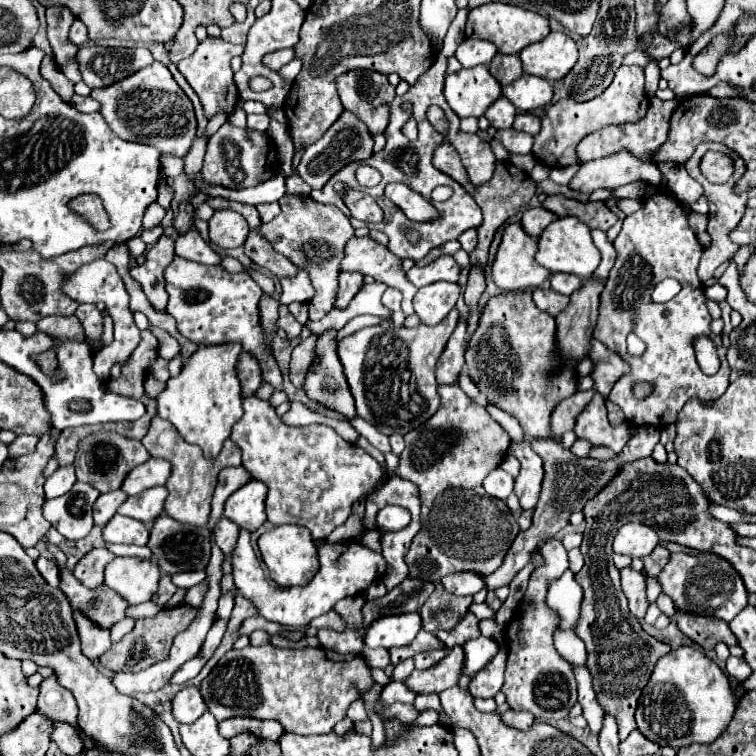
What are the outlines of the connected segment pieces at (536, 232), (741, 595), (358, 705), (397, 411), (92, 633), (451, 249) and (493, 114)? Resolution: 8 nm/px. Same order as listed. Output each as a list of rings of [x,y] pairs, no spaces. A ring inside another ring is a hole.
[[[528,207],[524,213],[522,213],[522,219],[520,219],[520,223],[522,223],[522,227],[524,227],[524,231],[534,239],[534,241],[538,241],[538,237],[540,237],[540,233],[548,227],[548,223],[552,223],[554,219],[558,219],[554,213],[550,213],[548,209],[544,209],[544,207]]]
[[[672,553],[668,565],[658,575],[658,581],[662,583],[662,591],[672,597],[678,609],[686,613],[698,613],[698,615],[712,615],[726,623],[730,623],[746,605],[746,589],[740,579],[740,575],[732,569],[732,565],[712,553]]]
[[[356,699],[356,701],[354,701],[350,707],[348,707],[346,717],[348,717],[348,719],[352,719],[354,723],[368,719],[368,715],[366,715],[366,711],[364,711],[364,703],[362,703],[360,699]]]
[[[452,309],[448,317],[444,317],[444,321],[440,321],[440,325],[436,327],[420,323],[414,329],[384,329],[376,325],[360,329],[350,337],[344,337],[338,343],[338,355],[344,365],[350,391],[356,399],[356,413],[384,435],[406,435],[408,431],[424,425],[438,411],[440,405],[440,399],[436,395],[438,383],[434,379],[434,365],[444,351],[444,345],[450,339],[452,331],[456,329],[458,319],[458,309]],[[406,369],[414,375],[418,393],[404,393]]]
[[[74,613],[74,621],[76,621],[76,629],[82,643],[82,653],[86,657],[98,659],[100,653],[110,649],[112,641],[110,641],[108,629],[100,629],[98,625],[92,625],[92,621],[84,617],[84,613]]]
[[[448,241],[448,243],[444,243],[444,245],[432,249],[432,253],[428,253],[428,257],[424,257],[422,261],[418,261],[416,265],[420,265],[420,267],[422,267],[422,265],[428,265],[428,263],[432,263],[434,259],[438,259],[440,255],[454,255],[458,249],[460,249],[460,243],[458,243],[458,241]]]
[[[500,97],[486,109],[484,115],[494,129],[510,129],[514,123],[516,107],[506,97]]]

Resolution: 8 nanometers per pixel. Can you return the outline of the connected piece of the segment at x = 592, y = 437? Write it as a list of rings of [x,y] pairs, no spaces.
[[[596,393],[594,399],[588,403],[588,407],[578,415],[574,433],[576,437],[588,439],[592,445],[606,445],[614,453],[620,453],[630,439],[628,423],[616,425],[616,427],[608,423],[604,397],[600,393]]]

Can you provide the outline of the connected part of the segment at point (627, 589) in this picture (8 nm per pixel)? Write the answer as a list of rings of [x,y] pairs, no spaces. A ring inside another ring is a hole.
[[[626,567],[620,571],[622,575],[622,591],[628,599],[632,615],[642,619],[648,609],[648,599],[646,599],[646,577],[640,571],[634,571],[632,567]]]

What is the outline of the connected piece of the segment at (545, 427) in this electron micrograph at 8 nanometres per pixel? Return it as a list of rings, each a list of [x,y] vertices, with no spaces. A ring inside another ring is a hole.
[[[518,291],[518,293],[502,293],[498,297],[492,297],[488,305],[484,307],[480,315],[480,323],[474,331],[474,335],[468,341],[466,351],[466,375],[476,383],[480,389],[480,395],[486,403],[510,413],[520,421],[520,427],[524,429],[526,439],[554,439],[560,441],[560,437],[552,437],[550,429],[550,415],[552,409],[566,397],[577,391],[577,375],[568,369],[568,361],[560,361],[560,353],[556,353],[556,321],[552,315],[540,311],[530,291]]]

